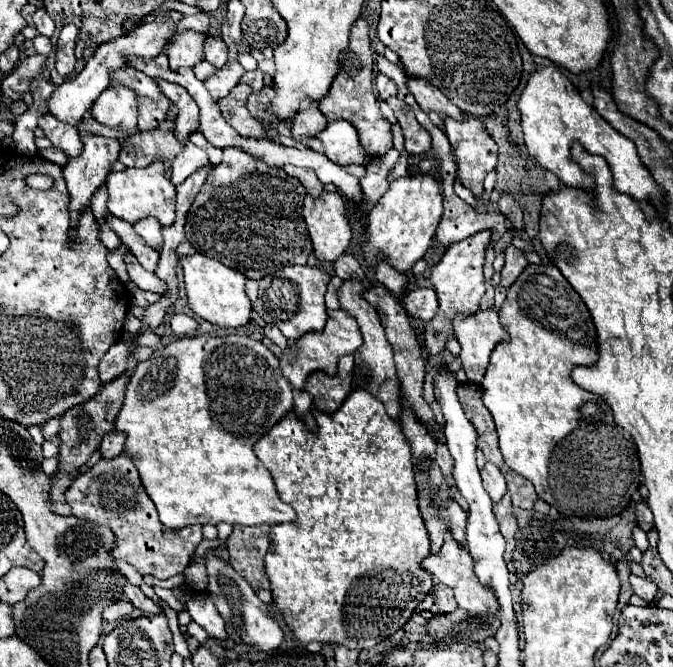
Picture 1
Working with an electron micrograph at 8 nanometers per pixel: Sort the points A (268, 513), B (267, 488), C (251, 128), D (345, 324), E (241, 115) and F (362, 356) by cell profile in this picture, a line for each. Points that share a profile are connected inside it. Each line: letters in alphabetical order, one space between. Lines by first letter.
A B
C E
D
F

